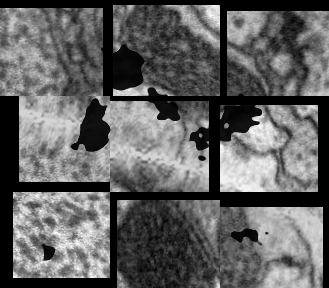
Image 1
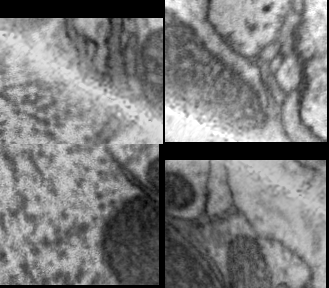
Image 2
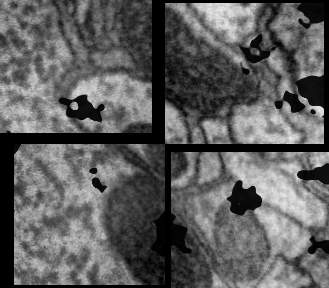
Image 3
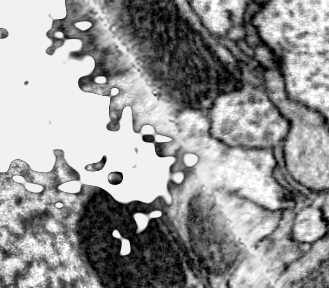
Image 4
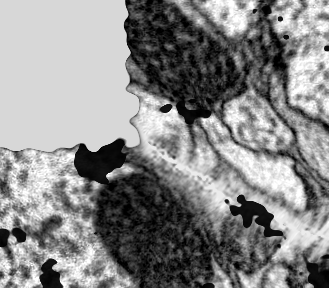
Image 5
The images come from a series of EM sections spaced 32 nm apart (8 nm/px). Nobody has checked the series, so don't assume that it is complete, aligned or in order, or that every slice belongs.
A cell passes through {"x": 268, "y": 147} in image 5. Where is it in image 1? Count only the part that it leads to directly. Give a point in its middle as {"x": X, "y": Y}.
{"x": 256, "y": 131}

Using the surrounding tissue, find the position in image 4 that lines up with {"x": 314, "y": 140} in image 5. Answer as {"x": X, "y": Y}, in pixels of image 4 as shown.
{"x": 304, "y": 136}

